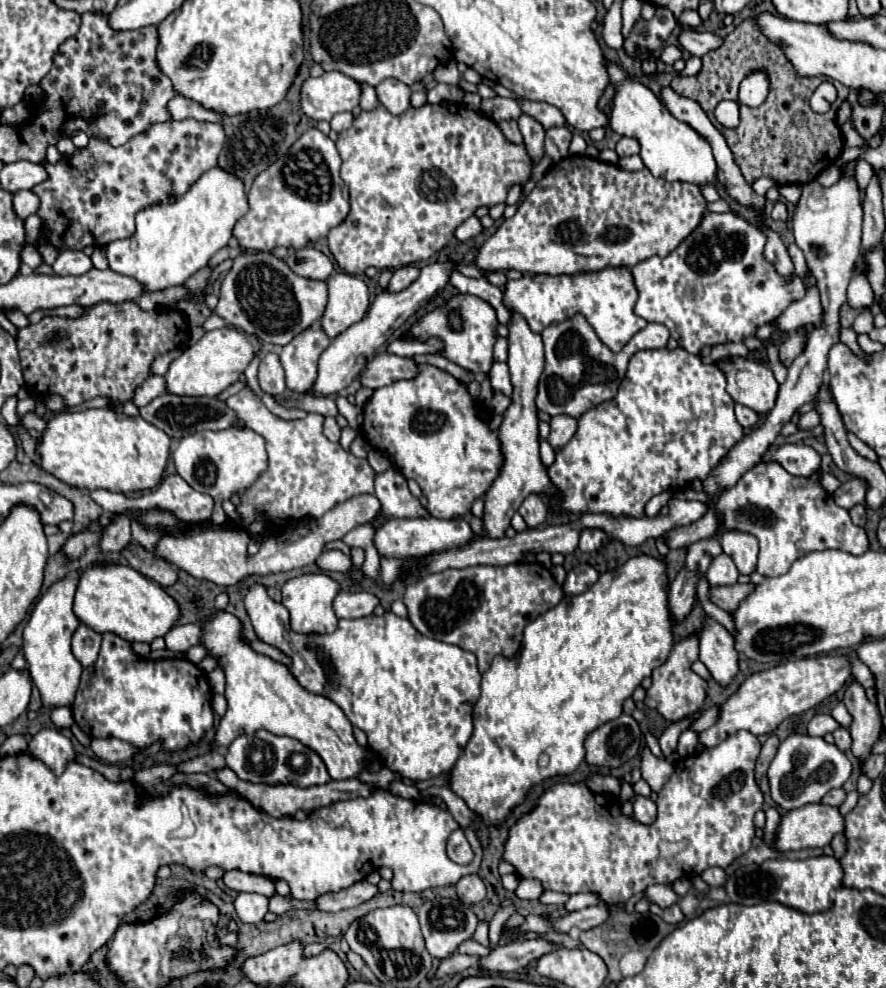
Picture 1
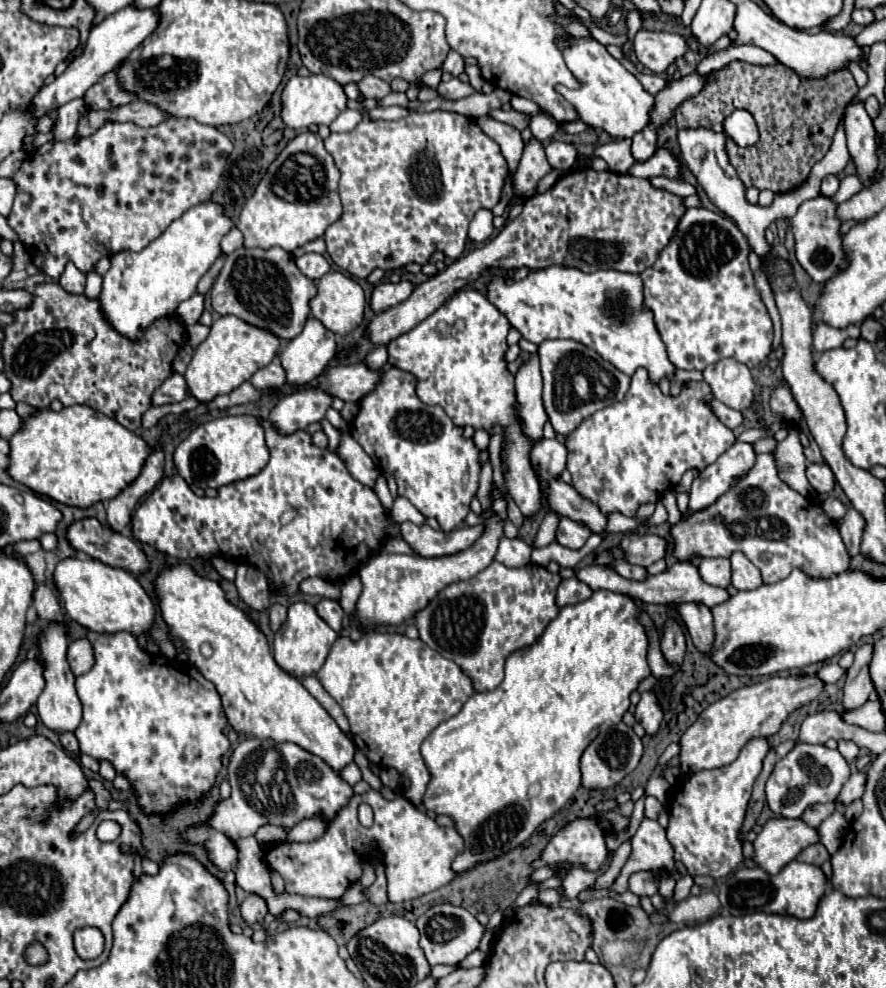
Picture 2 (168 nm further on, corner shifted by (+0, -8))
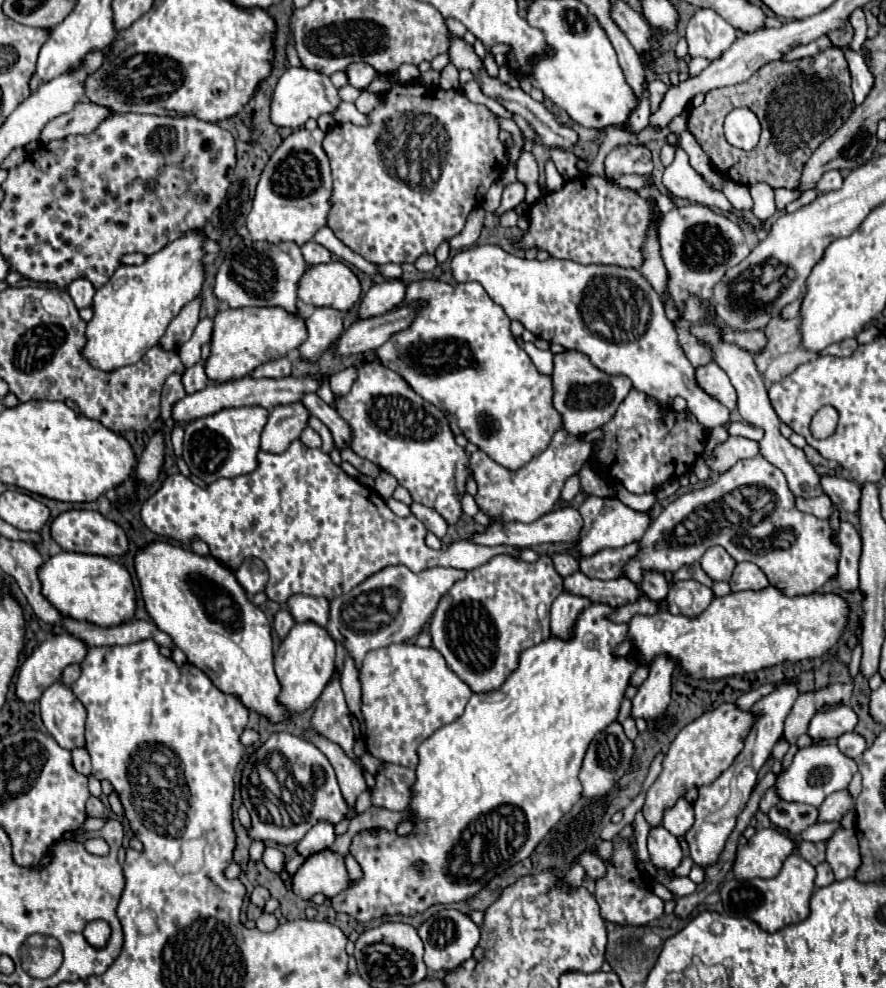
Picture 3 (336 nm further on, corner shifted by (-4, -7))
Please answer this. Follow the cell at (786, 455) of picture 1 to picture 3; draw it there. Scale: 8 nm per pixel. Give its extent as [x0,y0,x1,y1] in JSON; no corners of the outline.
[820,476,862,512]

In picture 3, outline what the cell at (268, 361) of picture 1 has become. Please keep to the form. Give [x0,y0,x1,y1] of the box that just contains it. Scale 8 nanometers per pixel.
[252,358,290,378]

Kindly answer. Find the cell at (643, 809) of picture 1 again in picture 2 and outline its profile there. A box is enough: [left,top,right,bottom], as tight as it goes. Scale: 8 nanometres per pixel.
[610,819,674,895]

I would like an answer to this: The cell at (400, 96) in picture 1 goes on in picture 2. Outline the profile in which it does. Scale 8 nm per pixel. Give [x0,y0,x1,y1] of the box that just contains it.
[358,75,392,101]

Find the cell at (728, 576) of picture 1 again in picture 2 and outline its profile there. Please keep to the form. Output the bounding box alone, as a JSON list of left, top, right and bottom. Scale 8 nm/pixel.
[700,557,730,587]

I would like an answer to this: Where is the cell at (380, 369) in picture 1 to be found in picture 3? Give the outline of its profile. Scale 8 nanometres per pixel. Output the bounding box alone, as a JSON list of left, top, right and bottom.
[172,376,318,422]

